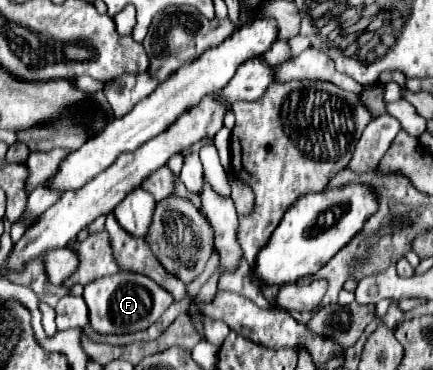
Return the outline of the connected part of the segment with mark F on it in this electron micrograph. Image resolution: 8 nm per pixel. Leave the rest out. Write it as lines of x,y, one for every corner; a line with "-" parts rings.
120,270
118,274
104,276
86,284
84,300
88,304
90,324
94,330
98,330
100,334
124,334
146,330
164,314
174,298
148,276

